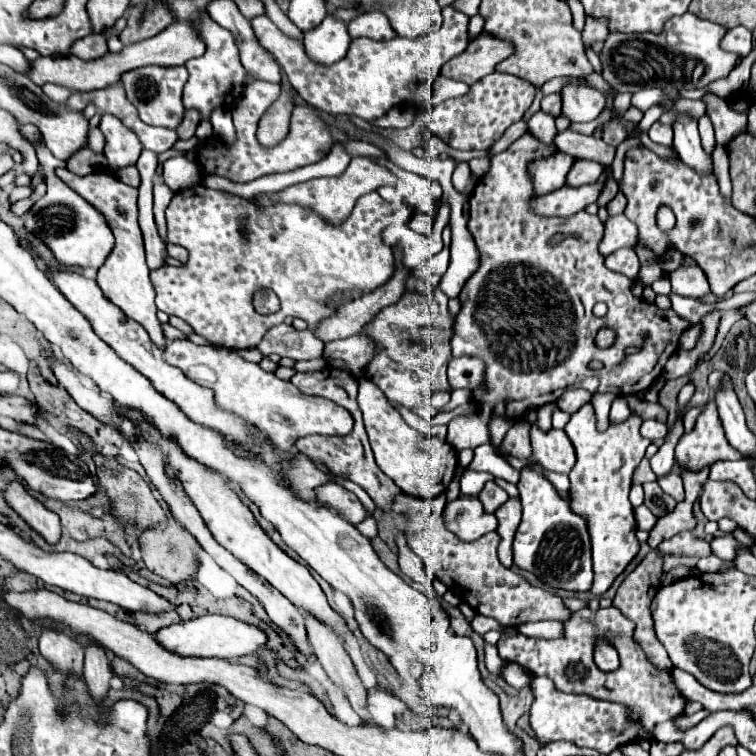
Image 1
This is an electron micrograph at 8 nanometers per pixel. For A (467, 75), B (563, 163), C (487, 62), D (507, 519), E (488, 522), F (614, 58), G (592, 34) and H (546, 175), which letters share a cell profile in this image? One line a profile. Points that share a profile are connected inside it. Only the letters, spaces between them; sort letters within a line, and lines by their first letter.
A C
B H
D
E
F
G

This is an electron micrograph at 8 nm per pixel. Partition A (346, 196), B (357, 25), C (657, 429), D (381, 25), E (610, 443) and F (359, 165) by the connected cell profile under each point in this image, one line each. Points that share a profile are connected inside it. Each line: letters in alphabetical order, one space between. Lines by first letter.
A F
B D
C
E

